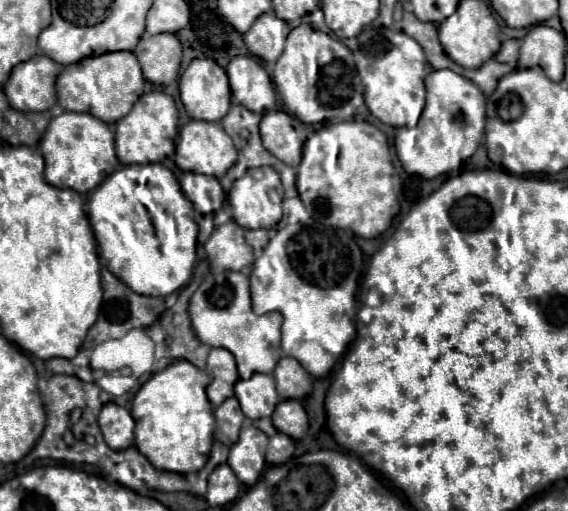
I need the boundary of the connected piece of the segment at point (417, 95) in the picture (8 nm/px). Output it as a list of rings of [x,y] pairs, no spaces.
[[[366,27],[358,35],[358,51],[354,51],[356,69],[364,87],[364,103],[374,117],[392,127],[414,127],[424,109],[424,77],[426,77],[426,57],[422,47],[402,31],[392,31],[388,27]]]

